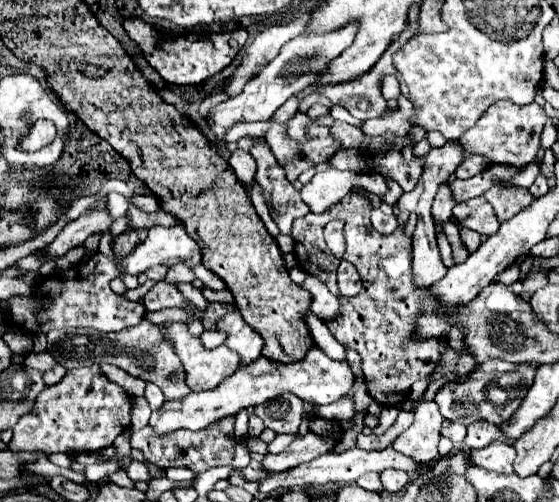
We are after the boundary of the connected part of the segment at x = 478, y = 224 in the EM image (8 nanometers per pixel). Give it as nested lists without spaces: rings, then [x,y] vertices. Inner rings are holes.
[[[483,196],[457,204],[453,214],[463,226],[467,226],[479,234],[493,236],[499,230],[499,222],[495,218],[495,212],[493,212],[491,204],[487,200],[483,200]]]

